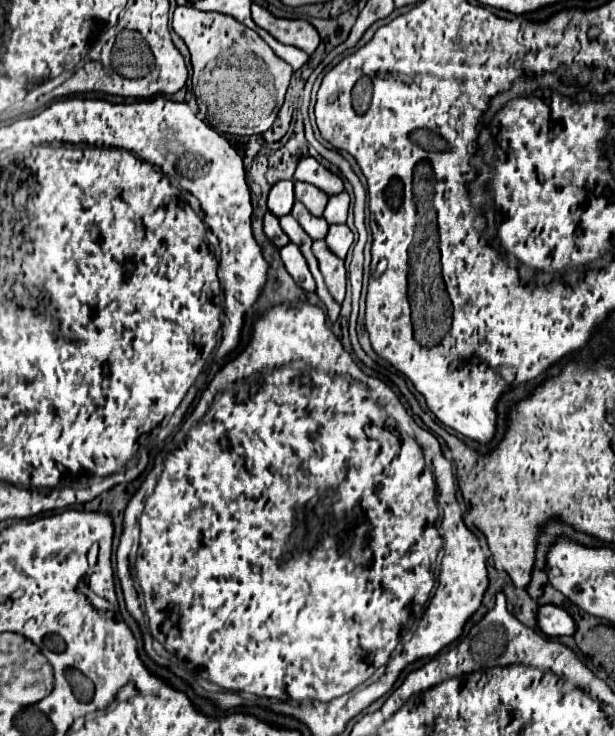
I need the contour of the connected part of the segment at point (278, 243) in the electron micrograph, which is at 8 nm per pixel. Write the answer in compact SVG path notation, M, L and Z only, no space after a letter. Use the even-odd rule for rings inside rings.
M266 212L266 216L264 216L264 234L274 242L276 248L282 248L282 246L286 246L290 242L290 238L280 228L278 218L272 212Z

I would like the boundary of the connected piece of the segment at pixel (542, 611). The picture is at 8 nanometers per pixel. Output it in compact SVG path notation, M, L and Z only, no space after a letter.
M554 604L540 606L536 614L536 622L546 636L572 636L576 630L570 614Z

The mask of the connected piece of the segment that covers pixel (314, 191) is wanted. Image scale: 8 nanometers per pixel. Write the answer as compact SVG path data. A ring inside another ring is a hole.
M294 182L294 194L296 194L296 200L300 200L310 214L314 216L322 216L324 208L326 208L326 202L328 202L328 194L324 194L322 190L318 190L316 186L312 184L306 184L306 182Z

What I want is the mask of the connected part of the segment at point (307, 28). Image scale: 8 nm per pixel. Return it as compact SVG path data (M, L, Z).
M252 4L252 20L268 30L276 40L280 40L282 44L290 44L296 46L300 50L304 50L306 54L312 54L320 42L318 30L306 22L306 20L290 20L290 18L276 18L272 16L266 8Z

